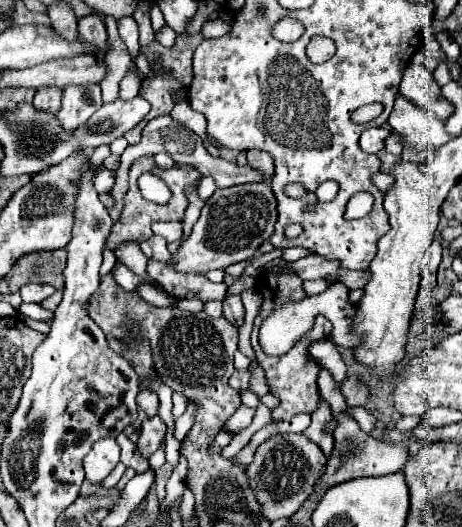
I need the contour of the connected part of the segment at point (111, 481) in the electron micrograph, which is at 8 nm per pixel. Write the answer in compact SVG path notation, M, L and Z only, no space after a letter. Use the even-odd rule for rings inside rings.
M119 462L110 475L102 482L101 487L107 490L115 488L125 470L126 466Z

